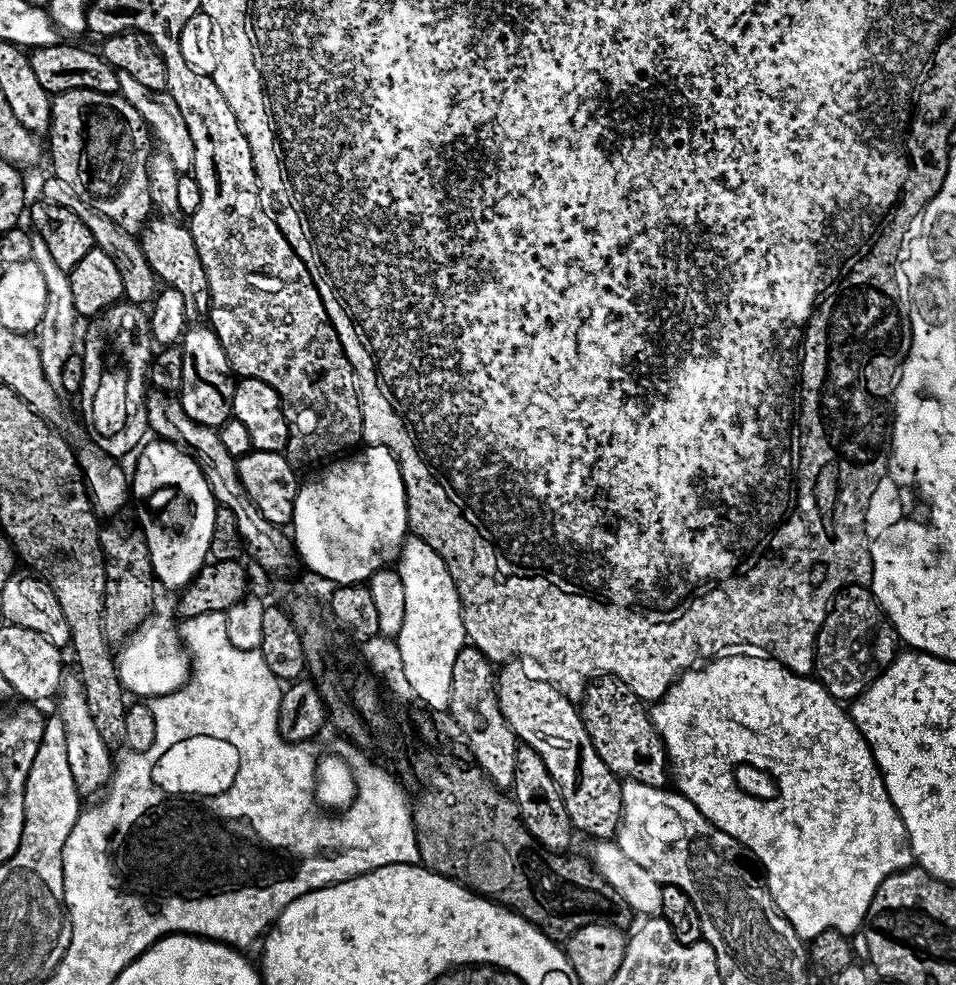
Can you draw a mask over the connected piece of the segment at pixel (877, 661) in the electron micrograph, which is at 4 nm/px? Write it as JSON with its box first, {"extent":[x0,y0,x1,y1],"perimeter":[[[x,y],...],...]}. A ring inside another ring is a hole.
{"extent":[814,585,898,702],"perimeter":[[[865,585],[841,587],[834,604],[816,635],[814,676],[835,700],[851,702],[892,665],[898,655],[898,637],[896,627]]]}

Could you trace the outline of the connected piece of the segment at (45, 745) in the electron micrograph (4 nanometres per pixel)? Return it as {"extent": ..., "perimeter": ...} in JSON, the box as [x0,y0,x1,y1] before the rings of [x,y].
{"extent":[24,719,82,896],"perimeter":[[[59,719],[48,720],[44,725],[44,737],[40,740],[38,754],[30,766],[24,792],[44,792],[44,822],[48,824],[48,866],[42,866],[42,876],[56,896],[64,896],[63,860],[58,860],[58,850],[63,850],[62,842],[70,838],[76,819],[82,811],[82,797],[76,788],[74,774],[66,752],[66,734]]]}

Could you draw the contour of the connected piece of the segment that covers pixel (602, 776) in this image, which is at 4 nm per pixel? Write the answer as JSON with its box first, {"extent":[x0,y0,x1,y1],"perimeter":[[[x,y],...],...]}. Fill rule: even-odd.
{"extent":[551,716,623,841],"perimeter":[[[580,716],[576,724],[585,724],[580,728],[580,732],[586,732],[584,740],[589,740],[588,752],[580,752],[580,744],[576,744],[576,748],[572,748],[572,756],[564,756],[564,760],[572,760],[572,764],[568,764],[568,772],[560,772],[560,768],[556,768],[551,778],[560,791],[571,827],[575,831],[580,830],[596,837],[596,840],[609,841],[615,837],[623,815],[621,781],[615,773],[609,770],[605,760],[601,758],[599,747],[593,742],[585,719]]]}

